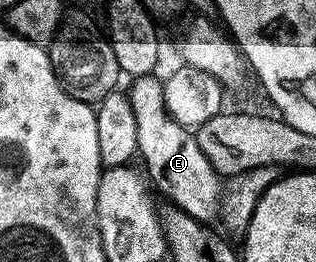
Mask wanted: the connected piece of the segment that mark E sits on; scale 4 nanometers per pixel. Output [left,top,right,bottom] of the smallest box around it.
[126,74,222,224]

